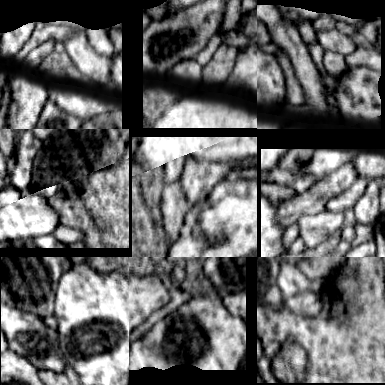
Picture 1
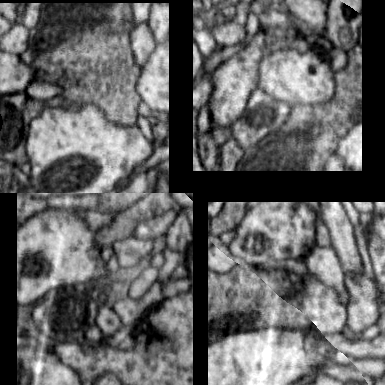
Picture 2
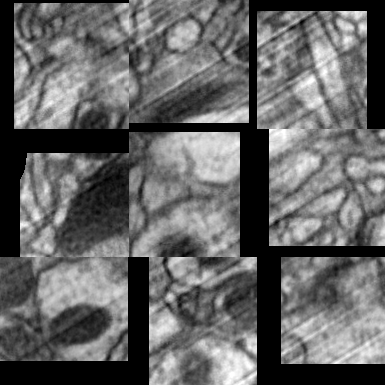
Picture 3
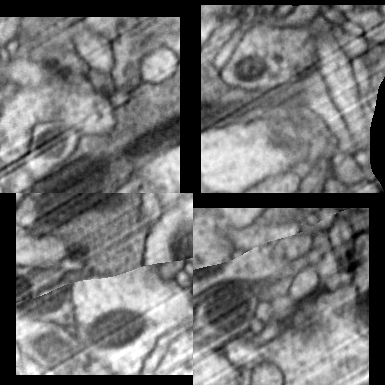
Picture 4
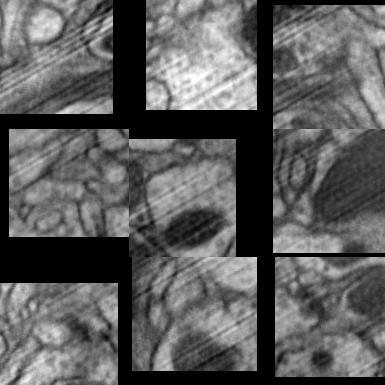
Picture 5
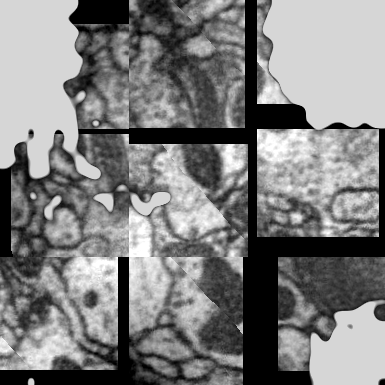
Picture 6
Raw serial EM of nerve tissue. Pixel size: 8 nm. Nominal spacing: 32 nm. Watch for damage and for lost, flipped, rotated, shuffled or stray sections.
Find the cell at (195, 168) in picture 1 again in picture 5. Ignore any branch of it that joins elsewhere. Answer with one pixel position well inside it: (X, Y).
(186, 288)

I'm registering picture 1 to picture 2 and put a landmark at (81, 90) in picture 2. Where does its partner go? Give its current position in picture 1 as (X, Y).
(110, 238)

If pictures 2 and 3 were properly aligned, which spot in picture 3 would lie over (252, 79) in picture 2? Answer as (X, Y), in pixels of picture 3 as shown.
(81, 90)

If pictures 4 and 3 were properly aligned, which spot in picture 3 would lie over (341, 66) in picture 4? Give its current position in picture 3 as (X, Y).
(334, 64)

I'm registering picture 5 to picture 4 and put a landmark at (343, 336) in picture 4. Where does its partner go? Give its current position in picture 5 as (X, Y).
(229, 55)

